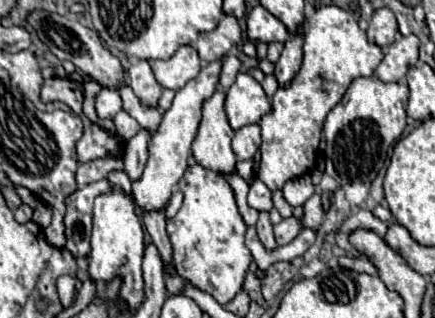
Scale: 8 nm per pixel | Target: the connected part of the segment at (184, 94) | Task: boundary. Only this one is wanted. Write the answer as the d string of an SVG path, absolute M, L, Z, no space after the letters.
M221 61L209 63L199 71L195 79L191 79L183 89L179 89L171 107L163 113L159 127L151 135L149 157L147 157L143 175L141 179L133 181L133 197L135 197L135 203L143 211L165 211L167 209L173 187L181 181L187 169L187 157L191 155L191 143L193 143L193 137L201 121L201 105L207 97L215 93L217 83L219 83L219 71L221 71Z

